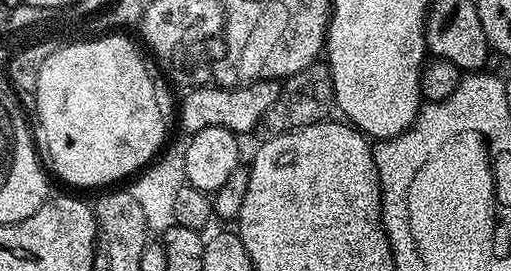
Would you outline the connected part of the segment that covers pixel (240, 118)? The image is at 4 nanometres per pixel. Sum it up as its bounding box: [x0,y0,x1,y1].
[181,79,281,137]

